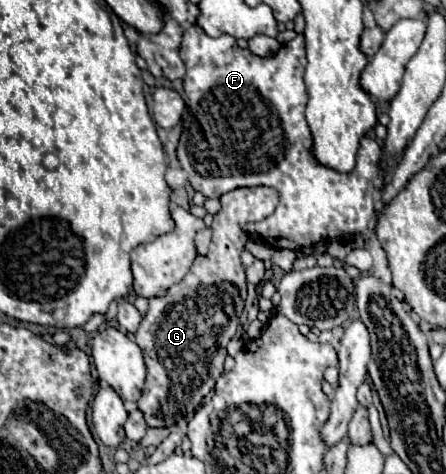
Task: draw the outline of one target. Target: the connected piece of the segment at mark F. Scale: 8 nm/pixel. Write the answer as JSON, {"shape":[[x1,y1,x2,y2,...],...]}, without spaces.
{"shape":[[193,25,189,31,183,33,181,61,185,63,185,95,187,107,199,121,203,129,203,137,207,141,207,149,195,147,177,147,177,159,181,167,189,175,189,183,195,191,203,193,205,197,221,197,227,191,237,187,255,187,255,185,269,185,279,191,279,205,271,217,259,223,251,223,251,233,257,235,261,241,275,249,303,249,313,247,321,241,347,241,355,235,361,235,369,245,373,237,373,223,375,223,375,203,373,193,379,181,379,157,381,147,377,141,363,137,363,143,357,151,357,163,353,171,339,173,331,167,321,165,313,155,313,133,305,121,305,107,307,107,307,89,303,83,305,73,305,37,297,35,293,41,285,43,277,55,273,57,257,57,237,45,231,35,221,35,217,39,205,35,199,25]]}

